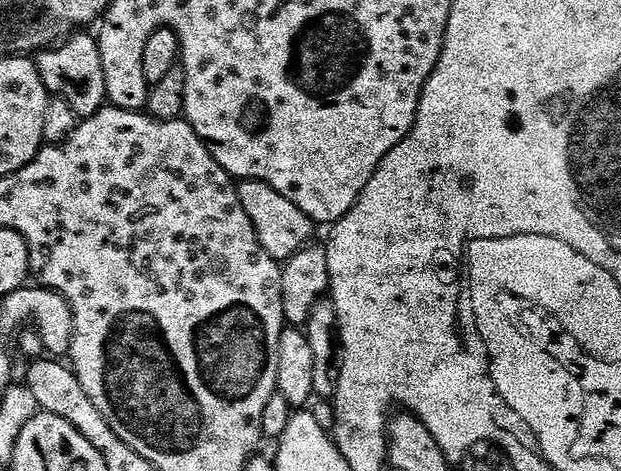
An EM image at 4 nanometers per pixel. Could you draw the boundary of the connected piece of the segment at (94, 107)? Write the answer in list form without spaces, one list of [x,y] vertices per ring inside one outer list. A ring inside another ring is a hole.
[[[75,33],[69,39],[37,52],[36,62],[40,81],[44,81],[51,96],[68,101],[80,117],[94,115],[107,106],[106,86],[104,85],[104,65],[100,57],[97,38],[90,33]]]

